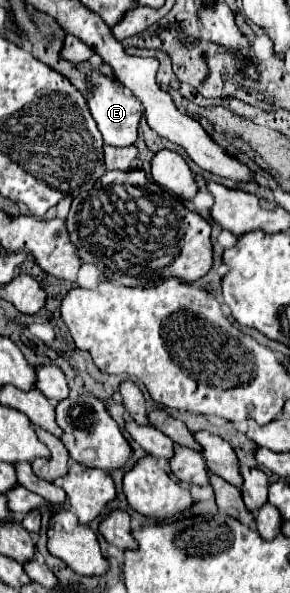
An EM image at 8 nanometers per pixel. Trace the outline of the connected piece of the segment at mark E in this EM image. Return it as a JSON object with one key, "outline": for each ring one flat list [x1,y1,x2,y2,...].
{"outline":[[88,71,86,79,90,83,88,93,92,93,92,97,88,99,88,107,90,107,90,113,94,115,94,121,104,137,104,145,114,145,114,147,132,145,138,137,138,123,142,117,142,105,138,103,138,99,134,99,134,95,126,93,124,85,102,75,100,71]]}

